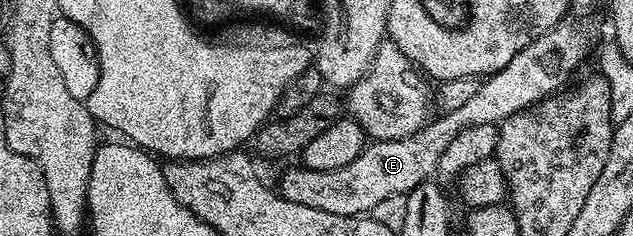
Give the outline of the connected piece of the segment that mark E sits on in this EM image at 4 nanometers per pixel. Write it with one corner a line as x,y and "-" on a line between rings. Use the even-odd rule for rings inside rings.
563,20
543,36
527,44
527,48
523,48
515,56
515,60
507,64
507,68
488,75
482,81
479,92
467,99
462,107
446,111
438,115
439,118
434,117
411,136
368,143
359,156
343,168
291,168
282,176
280,184
277,184
278,191
281,197
292,203
318,208
331,215
366,215
389,196
405,195
421,182
430,179
436,173
439,157
444,149
465,128
475,124
497,126
511,115
519,114
522,110
528,110
556,95
564,87
561,85
565,80
572,76
573,69
584,60
588,46
589,42
584,34
577,31
569,20

